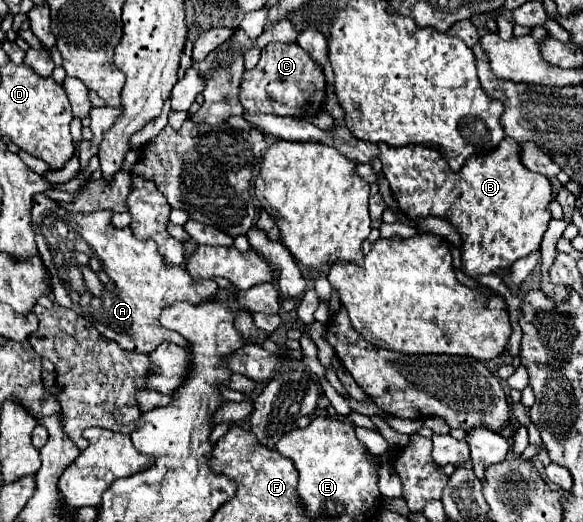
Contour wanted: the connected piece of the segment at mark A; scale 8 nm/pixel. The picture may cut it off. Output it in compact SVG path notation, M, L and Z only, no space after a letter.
M37 193L33 197L31 225L35 229L35 243L37 243L39 255L51 273L53 295L57 305L73 309L77 315L91 321L103 337L117 341L119 347L127 351L151 353L163 341L173 341L181 347L187 347L187 341L179 333L161 327L159 313L163 311L163 307L177 301L189 301L193 305L199 305L203 301L213 299L213 295L217 293L217 283L213 279L193 281L189 271L183 265L169 265L161 255L157 255L155 241L137 239L131 227L115 229L111 225L111 217L113 213L107 209L95 211L95 213L67 211L45 193Z

